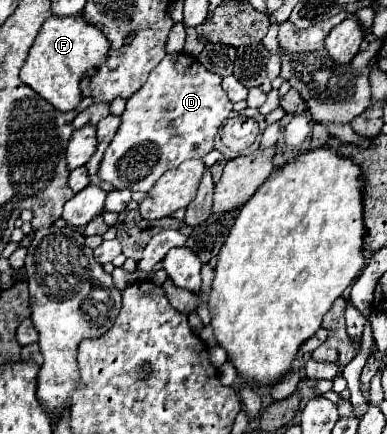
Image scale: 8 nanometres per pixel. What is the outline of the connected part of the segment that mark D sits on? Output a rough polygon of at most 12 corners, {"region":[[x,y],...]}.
{"region":[[185,53],[165,55],[99,177],[149,191],[207,155],[233,103]]}

